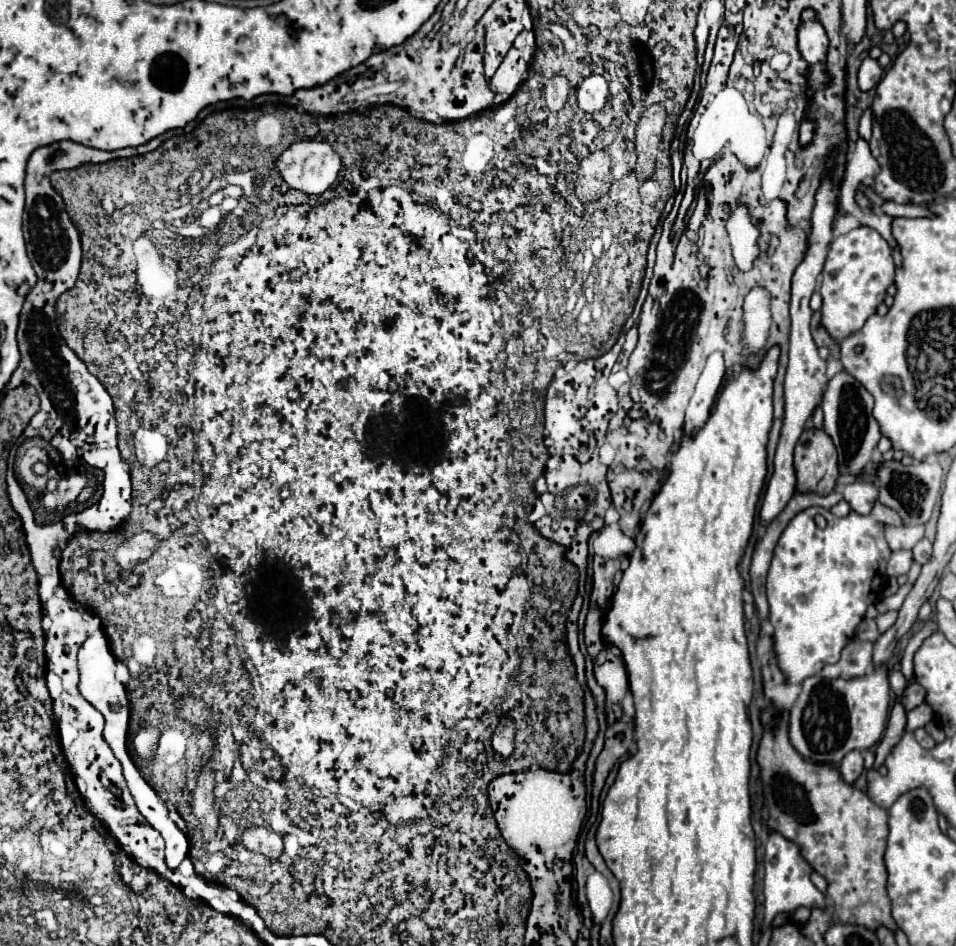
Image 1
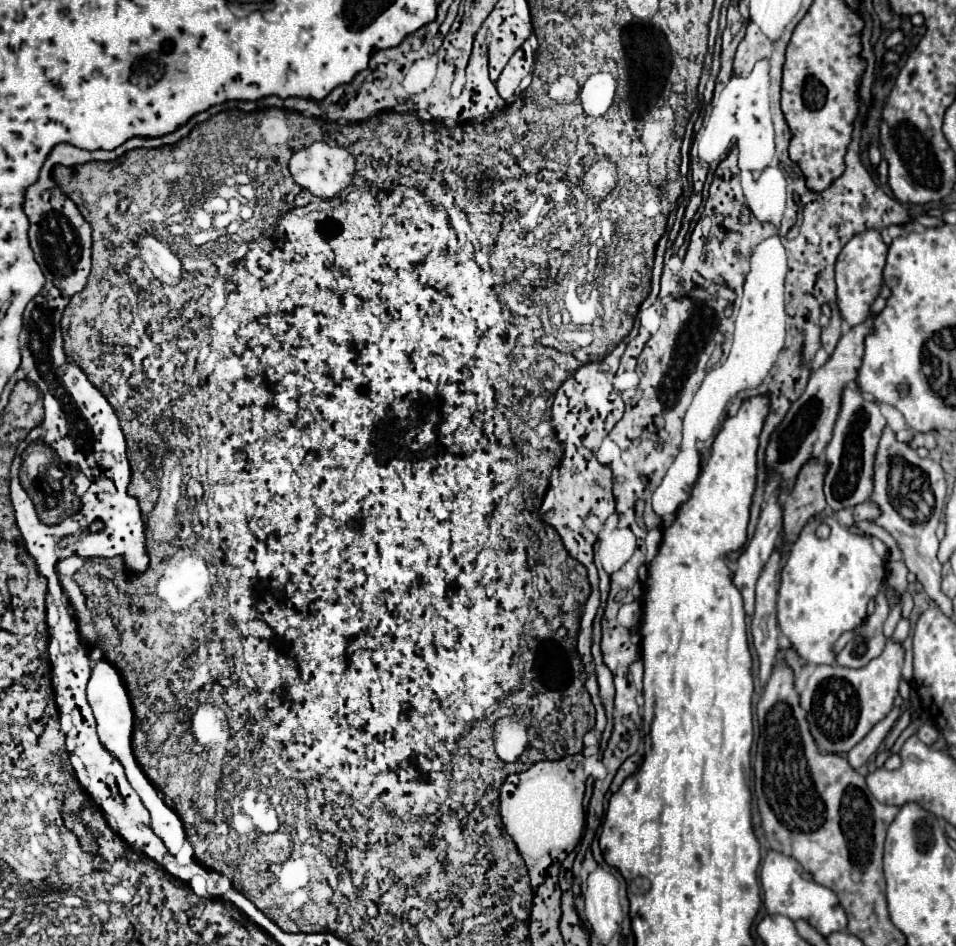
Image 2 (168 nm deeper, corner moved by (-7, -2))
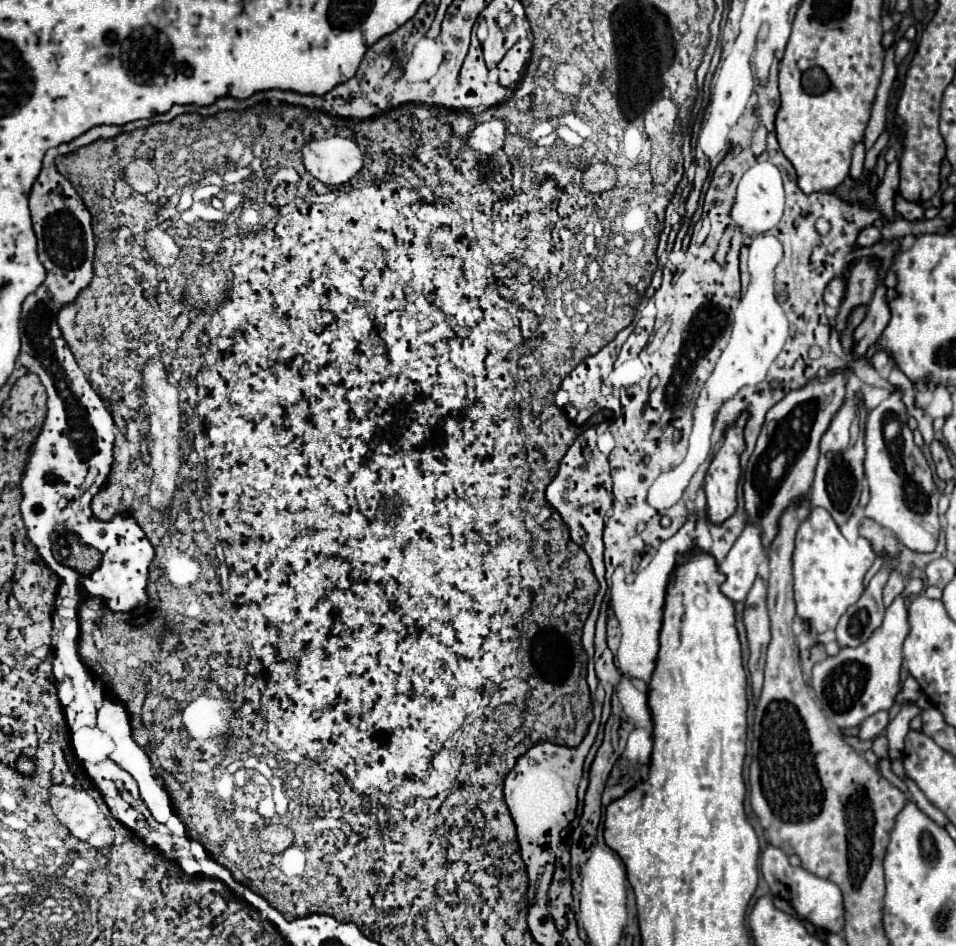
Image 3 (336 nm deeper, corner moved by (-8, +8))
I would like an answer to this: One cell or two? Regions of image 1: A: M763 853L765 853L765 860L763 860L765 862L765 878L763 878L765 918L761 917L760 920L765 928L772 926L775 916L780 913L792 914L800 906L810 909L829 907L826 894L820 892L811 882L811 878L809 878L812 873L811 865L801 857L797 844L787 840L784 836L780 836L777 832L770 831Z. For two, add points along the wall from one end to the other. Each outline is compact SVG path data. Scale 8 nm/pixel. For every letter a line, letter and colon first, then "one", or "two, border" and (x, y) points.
A: one

